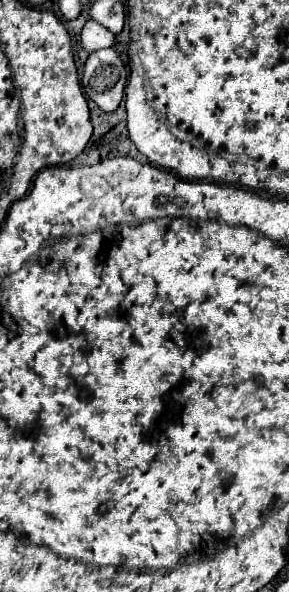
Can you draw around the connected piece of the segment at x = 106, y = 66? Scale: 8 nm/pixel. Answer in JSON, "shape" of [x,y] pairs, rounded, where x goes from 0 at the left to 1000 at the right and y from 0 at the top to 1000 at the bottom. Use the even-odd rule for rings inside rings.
{"shape":[[[367,81],[304,95],[277,142],[291,159],[353,189],[394,189],[429,166],[436,132],[443,122],[415,91],[401,91],[388,81]]]}

